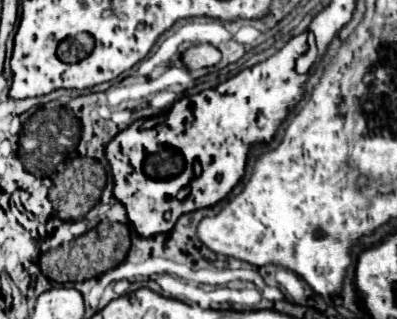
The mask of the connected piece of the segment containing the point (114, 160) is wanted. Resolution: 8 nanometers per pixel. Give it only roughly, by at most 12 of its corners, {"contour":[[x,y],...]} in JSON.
{"contour":[[308,33],[108,143],[140,237],[244,175],[304,97]]}

